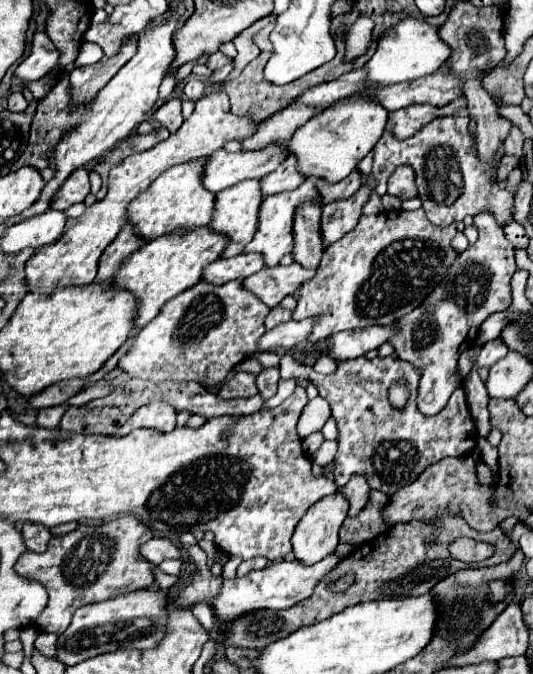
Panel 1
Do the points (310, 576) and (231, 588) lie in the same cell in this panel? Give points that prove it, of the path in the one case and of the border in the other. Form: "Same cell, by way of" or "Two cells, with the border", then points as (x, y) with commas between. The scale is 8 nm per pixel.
Same cell, by way of (252, 596)

